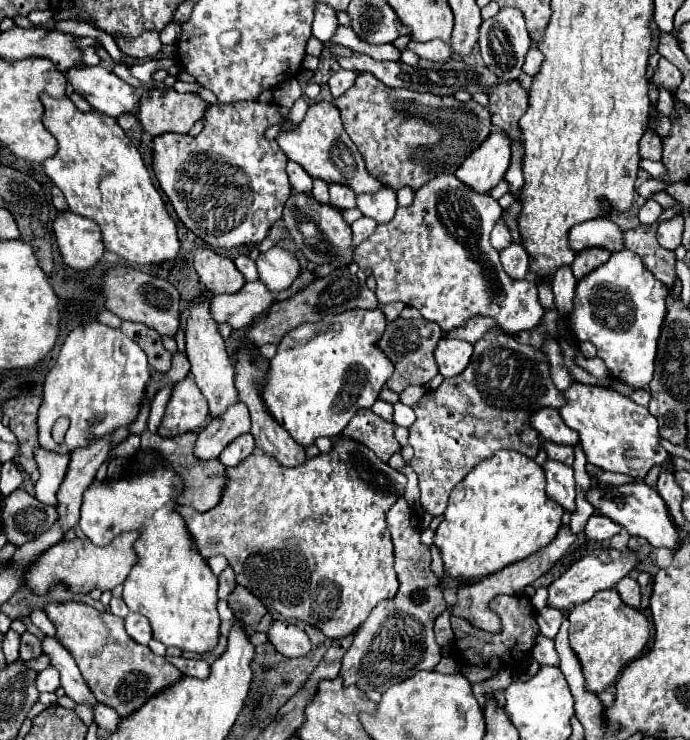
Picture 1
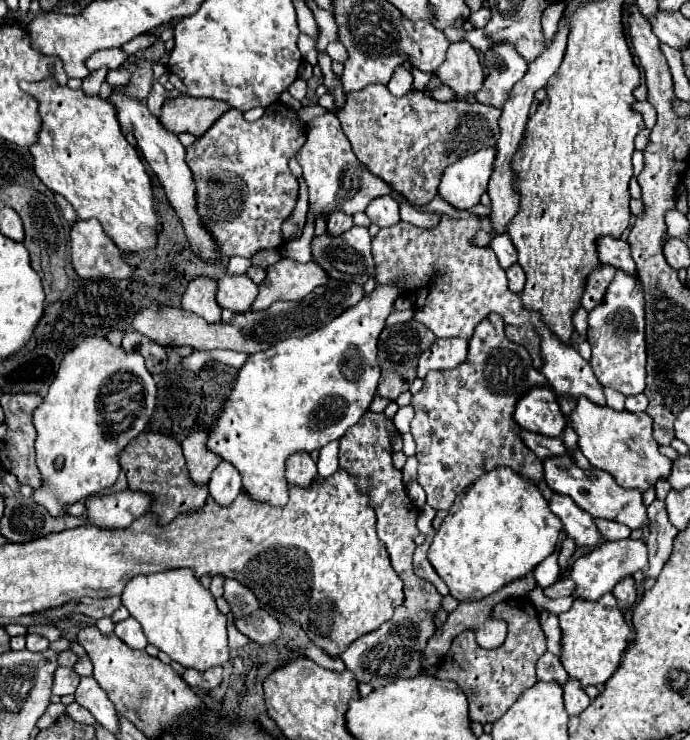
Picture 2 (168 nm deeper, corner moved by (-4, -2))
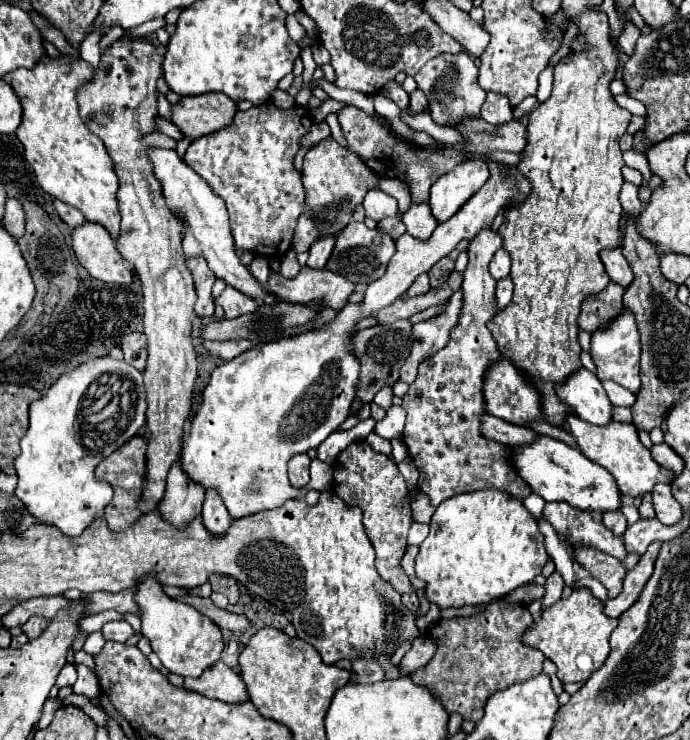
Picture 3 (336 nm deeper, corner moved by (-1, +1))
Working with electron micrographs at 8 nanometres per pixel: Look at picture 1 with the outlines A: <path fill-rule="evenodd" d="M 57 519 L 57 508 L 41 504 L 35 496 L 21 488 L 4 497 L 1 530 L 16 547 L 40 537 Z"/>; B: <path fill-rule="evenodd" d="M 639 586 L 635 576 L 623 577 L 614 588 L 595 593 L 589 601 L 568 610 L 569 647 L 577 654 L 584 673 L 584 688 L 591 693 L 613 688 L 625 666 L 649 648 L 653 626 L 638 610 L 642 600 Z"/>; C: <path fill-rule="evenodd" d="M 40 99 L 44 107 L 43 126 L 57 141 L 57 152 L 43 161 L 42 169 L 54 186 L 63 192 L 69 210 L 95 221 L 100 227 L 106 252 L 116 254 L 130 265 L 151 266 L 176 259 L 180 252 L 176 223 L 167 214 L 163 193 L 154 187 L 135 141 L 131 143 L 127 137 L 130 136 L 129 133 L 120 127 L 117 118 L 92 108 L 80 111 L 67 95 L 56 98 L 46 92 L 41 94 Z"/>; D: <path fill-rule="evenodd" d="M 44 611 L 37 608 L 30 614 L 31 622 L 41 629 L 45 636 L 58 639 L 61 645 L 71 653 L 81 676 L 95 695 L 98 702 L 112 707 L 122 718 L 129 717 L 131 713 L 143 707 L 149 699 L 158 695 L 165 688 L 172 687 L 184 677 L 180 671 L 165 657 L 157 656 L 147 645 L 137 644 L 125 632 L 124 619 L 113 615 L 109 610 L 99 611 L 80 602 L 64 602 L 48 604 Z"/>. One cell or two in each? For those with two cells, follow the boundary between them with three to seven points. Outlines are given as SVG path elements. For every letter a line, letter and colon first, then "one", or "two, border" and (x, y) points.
A: one
B: two, border (614, 588), (626, 604), (637, 609)
C: one
D: two, border (44, 611), (55, 629), (57, 638)

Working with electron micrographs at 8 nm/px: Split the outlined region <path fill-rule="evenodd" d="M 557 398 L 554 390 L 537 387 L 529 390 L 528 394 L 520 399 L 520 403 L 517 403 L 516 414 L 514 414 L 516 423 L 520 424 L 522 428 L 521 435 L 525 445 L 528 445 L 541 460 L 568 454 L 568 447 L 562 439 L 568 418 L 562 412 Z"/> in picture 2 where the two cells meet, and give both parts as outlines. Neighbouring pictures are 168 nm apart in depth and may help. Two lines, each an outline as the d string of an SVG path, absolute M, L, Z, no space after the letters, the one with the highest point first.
M537 387L529 390L517 403L514 419L522 430L544 435L562 437L567 427L568 418L559 406L554 390Z
M522 430L521 435L525 445L528 445L541 460L568 454L568 447L563 442L562 437L545 437L525 430Z

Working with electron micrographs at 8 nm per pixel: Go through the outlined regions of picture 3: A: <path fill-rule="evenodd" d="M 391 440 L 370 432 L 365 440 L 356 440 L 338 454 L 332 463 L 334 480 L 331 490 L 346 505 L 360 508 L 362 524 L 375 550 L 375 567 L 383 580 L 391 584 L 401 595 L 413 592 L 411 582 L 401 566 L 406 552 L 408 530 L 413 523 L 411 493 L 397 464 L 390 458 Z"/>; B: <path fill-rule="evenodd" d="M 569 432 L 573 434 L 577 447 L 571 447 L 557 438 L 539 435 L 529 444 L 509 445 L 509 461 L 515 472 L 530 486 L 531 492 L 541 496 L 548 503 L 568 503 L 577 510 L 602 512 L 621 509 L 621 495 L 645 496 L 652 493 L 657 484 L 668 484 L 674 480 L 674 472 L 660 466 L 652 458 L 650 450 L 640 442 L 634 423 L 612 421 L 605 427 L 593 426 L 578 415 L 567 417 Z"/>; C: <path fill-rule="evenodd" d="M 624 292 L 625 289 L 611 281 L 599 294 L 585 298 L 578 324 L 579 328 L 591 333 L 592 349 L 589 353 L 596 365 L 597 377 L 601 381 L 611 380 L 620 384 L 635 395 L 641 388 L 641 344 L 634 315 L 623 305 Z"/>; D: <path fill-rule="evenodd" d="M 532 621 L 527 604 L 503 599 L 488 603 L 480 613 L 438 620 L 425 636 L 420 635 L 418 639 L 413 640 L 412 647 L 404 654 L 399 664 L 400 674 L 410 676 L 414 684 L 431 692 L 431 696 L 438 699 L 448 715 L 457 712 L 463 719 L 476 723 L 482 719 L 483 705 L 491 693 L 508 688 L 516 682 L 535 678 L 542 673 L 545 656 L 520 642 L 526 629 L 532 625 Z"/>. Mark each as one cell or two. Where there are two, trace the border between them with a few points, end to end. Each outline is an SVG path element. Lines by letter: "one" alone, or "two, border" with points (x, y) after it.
A: two, border (365, 440), (376, 451), (385, 452), (388, 455)
B: two, border (577, 447), (583, 455), (603, 467), (609, 473), (621, 494)
C: two, border (624, 306), (607, 326), (591, 333)
D: two, border (424, 636), (427, 636), (434, 642), (432, 656), (410, 676)

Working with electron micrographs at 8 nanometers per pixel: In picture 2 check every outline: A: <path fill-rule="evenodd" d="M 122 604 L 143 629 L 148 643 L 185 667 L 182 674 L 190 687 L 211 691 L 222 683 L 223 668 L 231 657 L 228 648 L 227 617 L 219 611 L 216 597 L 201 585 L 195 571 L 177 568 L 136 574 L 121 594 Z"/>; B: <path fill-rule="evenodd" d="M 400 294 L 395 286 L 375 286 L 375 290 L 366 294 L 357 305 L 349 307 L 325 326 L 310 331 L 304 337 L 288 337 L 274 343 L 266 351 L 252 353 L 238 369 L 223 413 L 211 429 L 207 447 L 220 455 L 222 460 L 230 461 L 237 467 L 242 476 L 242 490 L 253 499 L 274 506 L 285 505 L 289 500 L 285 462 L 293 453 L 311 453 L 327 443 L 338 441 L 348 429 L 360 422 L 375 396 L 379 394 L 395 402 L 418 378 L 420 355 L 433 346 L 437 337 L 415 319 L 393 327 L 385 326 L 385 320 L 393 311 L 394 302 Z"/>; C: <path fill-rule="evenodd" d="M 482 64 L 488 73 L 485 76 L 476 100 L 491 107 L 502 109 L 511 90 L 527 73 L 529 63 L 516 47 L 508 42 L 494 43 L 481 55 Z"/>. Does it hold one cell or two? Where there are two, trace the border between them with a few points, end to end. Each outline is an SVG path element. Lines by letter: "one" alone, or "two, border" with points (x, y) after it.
A: two, border (220, 666), (213, 666), (205, 670), (192, 667), (185, 668)
B: two, border (386, 326), (377, 340), (377, 361), (380, 367), (376, 386), (378, 393)
C: one

